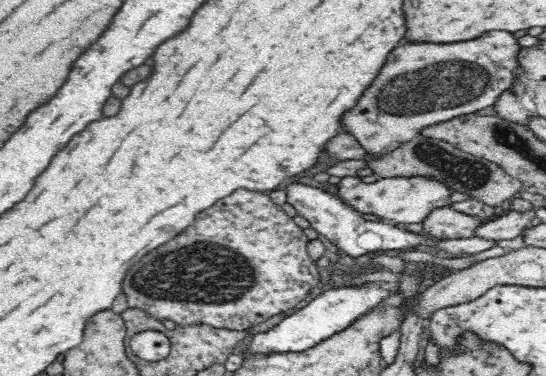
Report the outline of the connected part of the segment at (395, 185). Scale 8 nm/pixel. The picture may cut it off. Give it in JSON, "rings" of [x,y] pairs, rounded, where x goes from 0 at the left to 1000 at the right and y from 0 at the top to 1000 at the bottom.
{"rings":[[[656,468],[623,479],[619,524],[659,566],[681,566],[698,585],[722,588],[731,601],[773,593],[799,553],[822,545],[822,524],[832,513],[810,481],[777,471],[701,473],[687,487],[665,487]]]}

